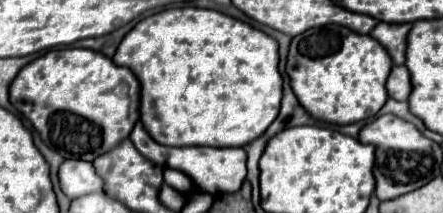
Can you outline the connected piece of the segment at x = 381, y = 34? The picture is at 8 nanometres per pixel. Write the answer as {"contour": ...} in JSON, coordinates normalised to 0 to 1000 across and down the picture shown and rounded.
{"contour":[[[853,108],[849,136],[840,136],[840,174],[867,211],[876,258],[885,268],[889,305],[912,305],[912,249],[916,249],[916,183],[926,155],[930,117],[876,117],[876,108]]]}

